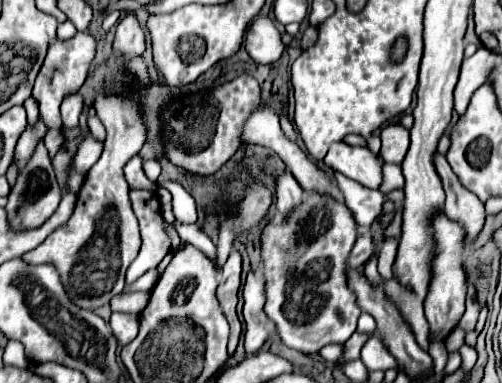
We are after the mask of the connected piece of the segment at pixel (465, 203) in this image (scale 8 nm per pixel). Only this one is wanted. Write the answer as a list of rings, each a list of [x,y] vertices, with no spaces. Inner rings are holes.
[[[440,152],[434,154],[434,166],[446,192],[444,212],[446,216],[462,224],[462,228],[466,230],[466,240],[470,244],[484,226],[484,204],[478,200],[478,196],[474,196],[472,192],[466,192],[458,184],[458,178],[454,176],[450,164],[446,164],[446,158]]]

